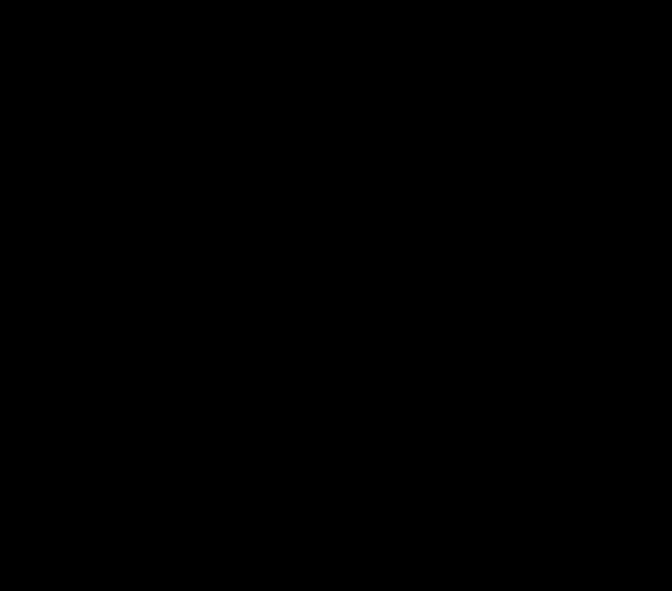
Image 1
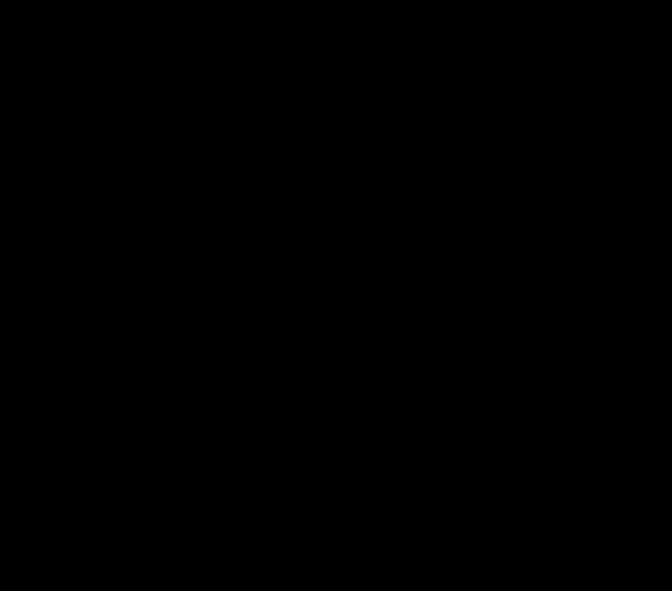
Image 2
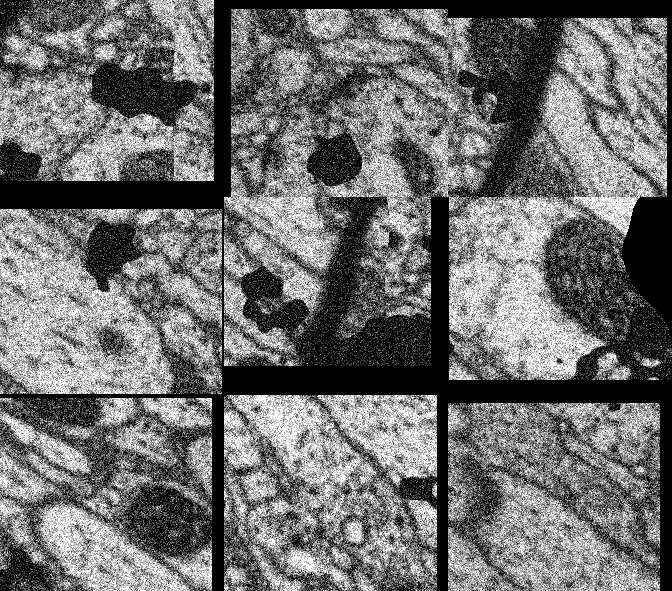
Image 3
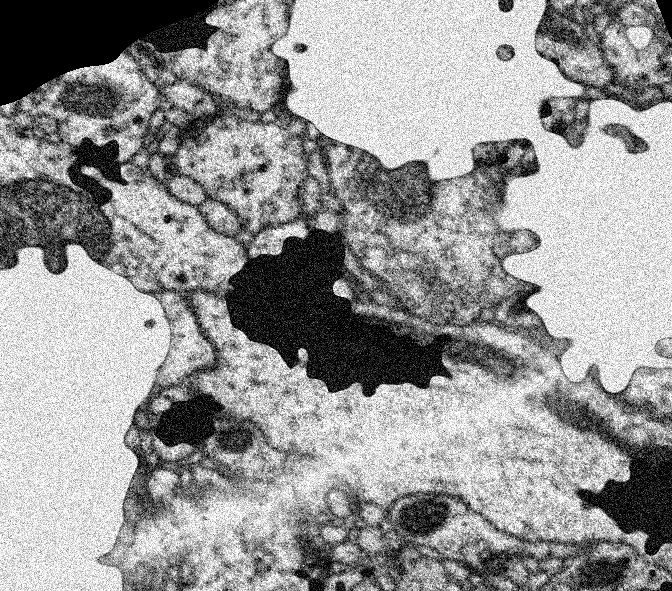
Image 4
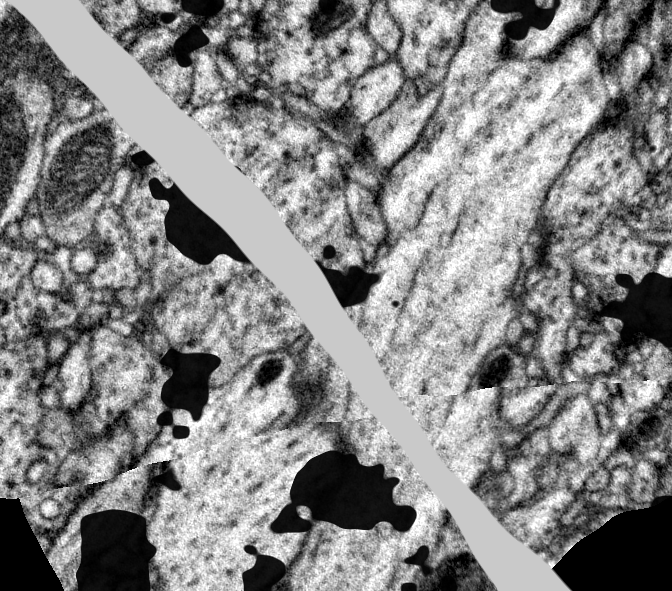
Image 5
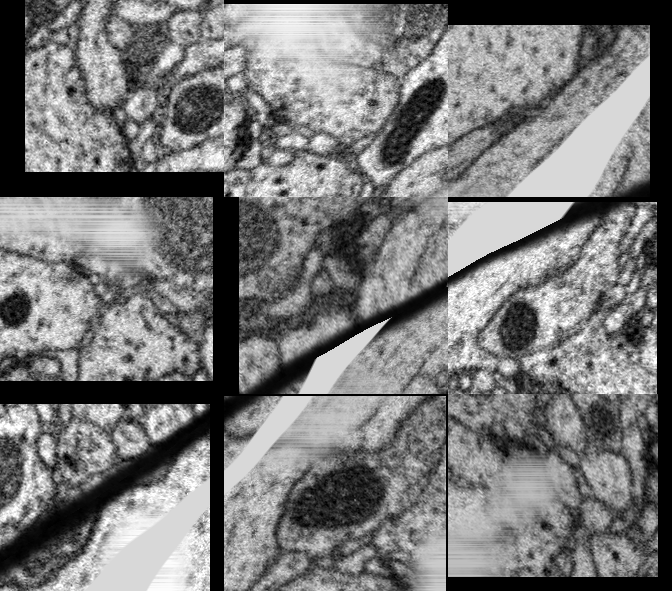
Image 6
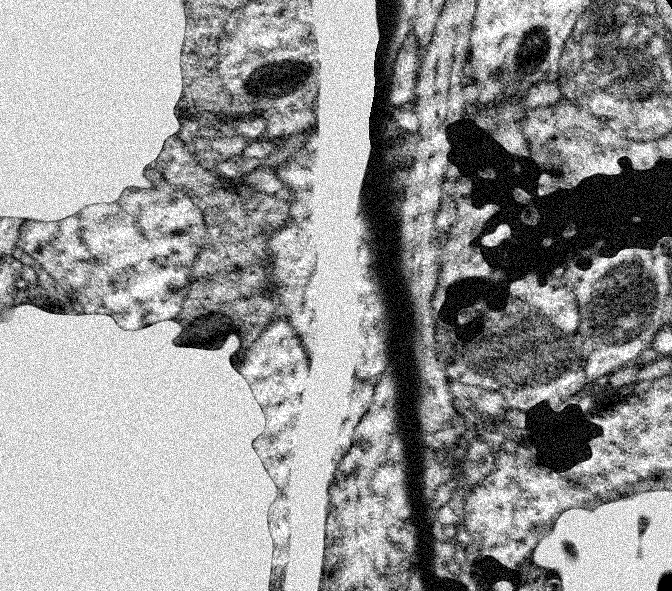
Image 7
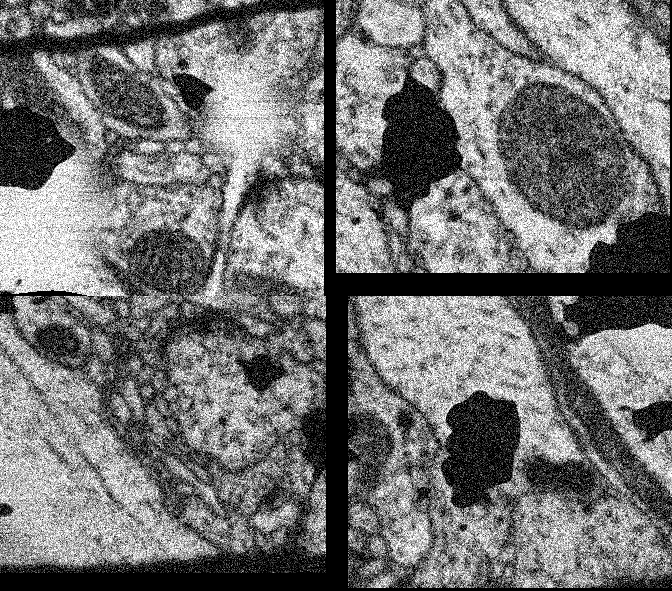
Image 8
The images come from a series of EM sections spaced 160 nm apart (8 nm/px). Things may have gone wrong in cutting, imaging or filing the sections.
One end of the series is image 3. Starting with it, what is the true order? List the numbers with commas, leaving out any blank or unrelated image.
3, 7, 6, 4, 8, 5

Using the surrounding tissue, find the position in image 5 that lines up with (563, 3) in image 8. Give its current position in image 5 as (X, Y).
(539, 38)

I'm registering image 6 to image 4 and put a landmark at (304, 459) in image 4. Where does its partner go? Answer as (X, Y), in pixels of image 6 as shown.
(416, 442)

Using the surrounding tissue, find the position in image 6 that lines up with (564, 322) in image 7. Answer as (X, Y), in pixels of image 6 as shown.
(210, 154)

